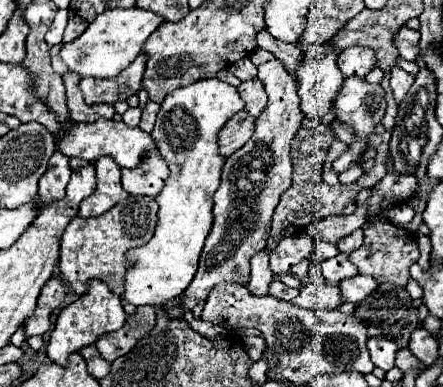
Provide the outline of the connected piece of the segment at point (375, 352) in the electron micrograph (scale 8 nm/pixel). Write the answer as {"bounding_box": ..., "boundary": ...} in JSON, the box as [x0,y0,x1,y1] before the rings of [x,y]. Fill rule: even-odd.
{"bounding_box":[368,338,398,370],"boundary":[[[368,338],[368,352],[372,362],[378,368],[390,370],[394,366],[398,346],[394,340],[388,340],[388,338]]]}

